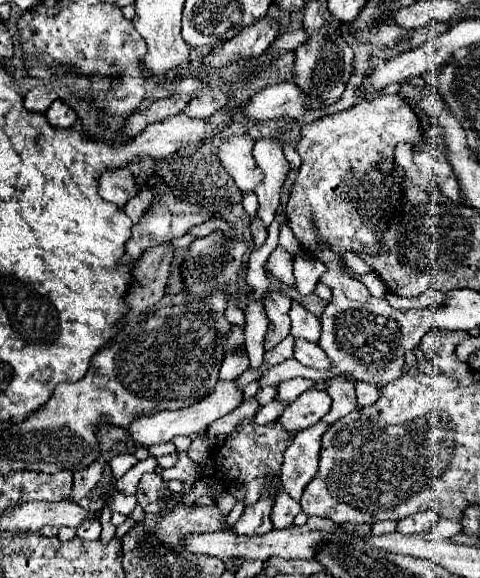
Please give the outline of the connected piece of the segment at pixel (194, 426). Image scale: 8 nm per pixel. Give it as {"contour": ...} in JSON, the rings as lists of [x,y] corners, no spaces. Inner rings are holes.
{"contour":[[[219,380],[215,390],[207,398],[203,398],[201,402],[197,402],[193,406],[187,406],[187,408],[179,408],[179,410],[161,410],[153,416],[141,416],[135,422],[131,422],[127,430],[129,430],[129,436],[133,438],[135,444],[141,444],[141,446],[149,448],[149,446],[155,446],[155,444],[161,444],[161,442],[171,442],[175,436],[191,436],[191,434],[207,428],[209,424],[213,424],[217,418],[229,414],[241,402],[243,402],[243,392],[237,390],[233,382]]]}

